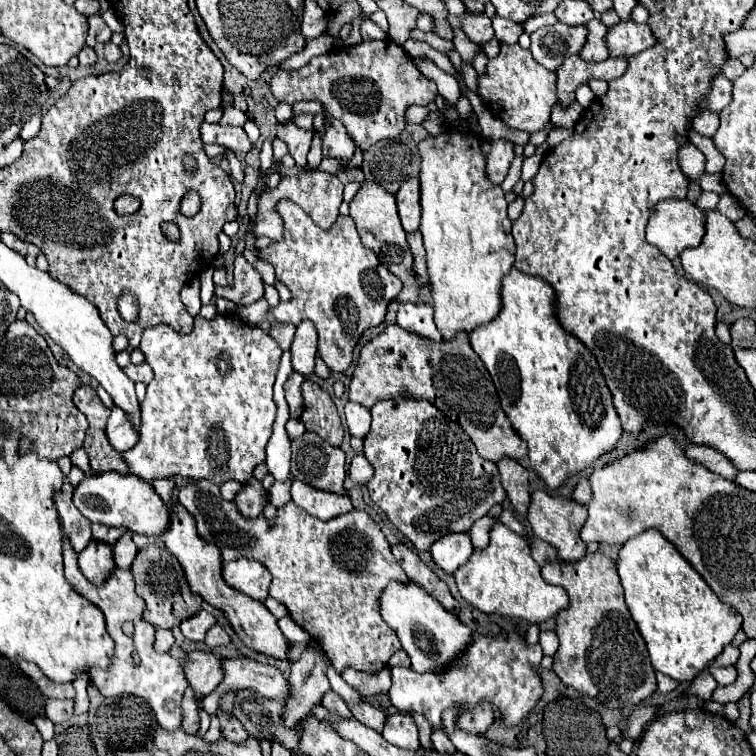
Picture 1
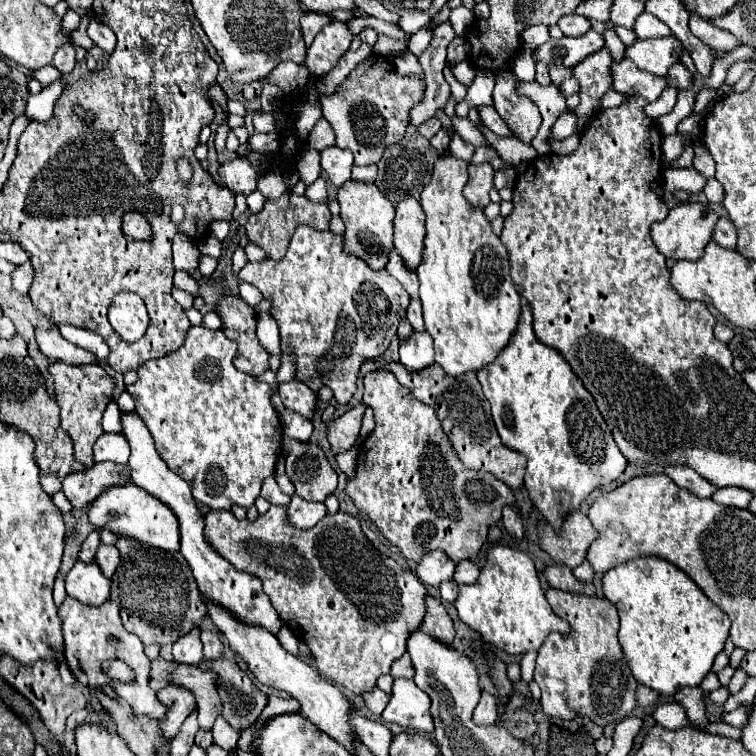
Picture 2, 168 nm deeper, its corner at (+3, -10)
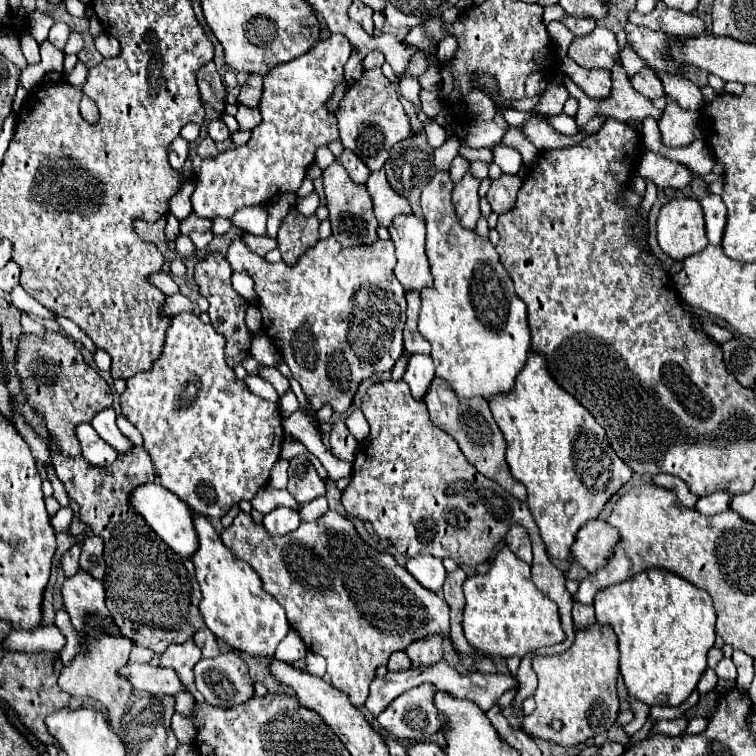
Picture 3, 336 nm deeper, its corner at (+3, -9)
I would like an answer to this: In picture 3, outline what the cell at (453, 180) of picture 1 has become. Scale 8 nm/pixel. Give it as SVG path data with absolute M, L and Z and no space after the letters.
M437 171L437 175L421 193L423 217L427 221L427 257L435 281L433 287L425 287L421 291L419 331L431 343L431 359L435 363L437 377L445 379L461 397L489 399L493 393L497 395L509 391L515 383L517 373L527 361L527 353L531 347L527 307L517 297L513 281L491 241L461 225L451 201L453 187L455 183L451 181L449 171Z

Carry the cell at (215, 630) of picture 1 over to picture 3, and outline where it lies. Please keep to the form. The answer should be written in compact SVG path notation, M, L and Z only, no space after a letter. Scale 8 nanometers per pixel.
M199 629L199 631L193 635L193 641L199 645L203 657L217 657L217 655L219 655L217 639L215 639L215 635L213 635L209 629Z

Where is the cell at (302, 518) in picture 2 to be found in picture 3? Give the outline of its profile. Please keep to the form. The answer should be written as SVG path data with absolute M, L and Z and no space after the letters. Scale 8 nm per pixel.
M277 507L275 511L267 513L263 519L265 529L271 535L285 535L295 531L301 525L301 515L299 509L289 509L289 507Z

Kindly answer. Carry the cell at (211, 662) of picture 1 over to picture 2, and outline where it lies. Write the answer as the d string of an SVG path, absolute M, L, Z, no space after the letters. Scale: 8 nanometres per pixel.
M171 684L159 690L157 698L161 700L161 704L167 704L167 714L165 714L165 720L159 720L159 728L161 728L161 734L171 742L177 736L183 720L195 708L195 698L193 694L189 694L189 690L181 686L171 686Z

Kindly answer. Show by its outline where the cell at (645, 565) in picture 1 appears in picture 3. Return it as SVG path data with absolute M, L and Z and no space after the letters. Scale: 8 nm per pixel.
M647 569L627 581L601 589L595 597L595 617L601 625L611 625L619 639L621 675L629 693L647 705L679 705L697 687L707 669L707 651L715 645L715 609L711 597L667 569Z

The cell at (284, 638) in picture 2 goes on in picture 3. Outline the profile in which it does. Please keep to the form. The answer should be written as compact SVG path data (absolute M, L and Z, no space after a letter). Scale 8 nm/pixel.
M291 629L289 635L279 643L279 647L275 651L275 657L285 661L285 663L295 663L297 659L305 657L305 653L307 653L307 647L305 647L303 639L299 637L297 631Z

